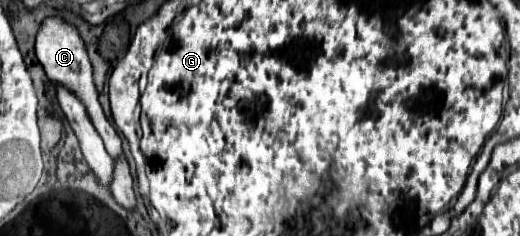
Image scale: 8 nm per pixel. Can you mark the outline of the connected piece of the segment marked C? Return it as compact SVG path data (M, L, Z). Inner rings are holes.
M47 18L39 32L37 32L37 44L35 44L35 52L37 52L37 58L41 62L41 66L45 68L45 74L47 78L57 84L57 86L65 86L67 90L71 90L85 106L95 130L99 132L99 136L103 138L105 142L105 150L109 152L109 156L113 160L121 158L123 156L123 148L121 148L121 138L119 134L115 132L115 128L109 124L109 120L105 118L103 114L103 108L99 104L99 98L97 98L97 88L93 84L93 68L91 68L91 62L89 62L89 56L87 56L87 50L85 50L85 44L77 32L77 28L65 24L61 18Z

